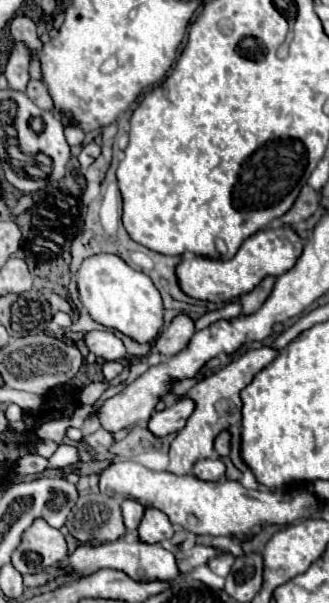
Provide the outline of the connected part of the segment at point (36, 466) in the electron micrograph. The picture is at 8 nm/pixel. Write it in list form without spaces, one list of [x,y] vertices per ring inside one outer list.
[[[23,455],[16,465],[16,472],[21,475],[39,475],[45,469],[47,469],[47,459],[39,455]]]

